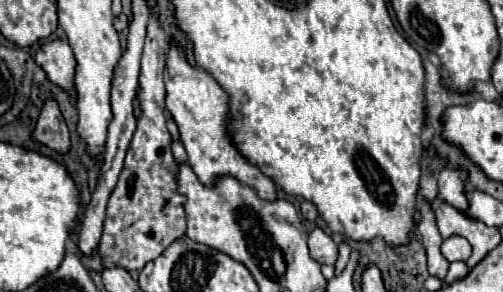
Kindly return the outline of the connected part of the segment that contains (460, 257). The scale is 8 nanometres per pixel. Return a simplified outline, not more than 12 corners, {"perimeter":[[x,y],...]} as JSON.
{"perimeter":[[462,235],[442,243],[442,255],[452,261],[468,261],[472,245]]}

